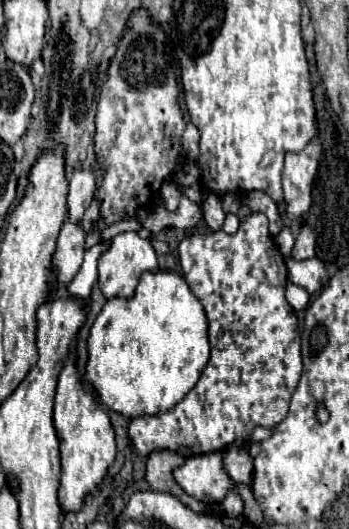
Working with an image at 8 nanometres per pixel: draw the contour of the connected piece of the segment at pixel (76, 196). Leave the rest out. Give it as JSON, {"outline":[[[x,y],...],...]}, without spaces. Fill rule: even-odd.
{"outline":[[[73,170],[73,178],[69,176],[69,196],[67,196],[67,208],[69,208],[69,220],[81,222],[85,208],[91,204],[97,190],[97,176],[93,170]]]}

